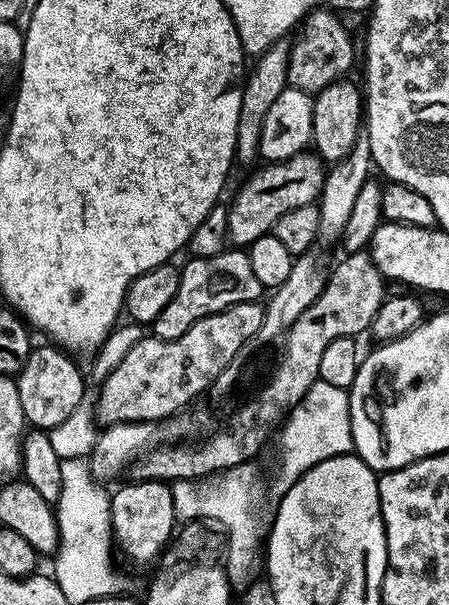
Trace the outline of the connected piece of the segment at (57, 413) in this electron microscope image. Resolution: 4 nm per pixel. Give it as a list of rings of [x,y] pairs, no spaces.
[[[32,347],[17,377],[17,394],[21,394],[23,419],[35,430],[48,430],[64,422],[76,410],[85,389],[84,373],[79,373],[78,366],[71,361],[74,359],[58,347],[47,347],[51,348]]]

